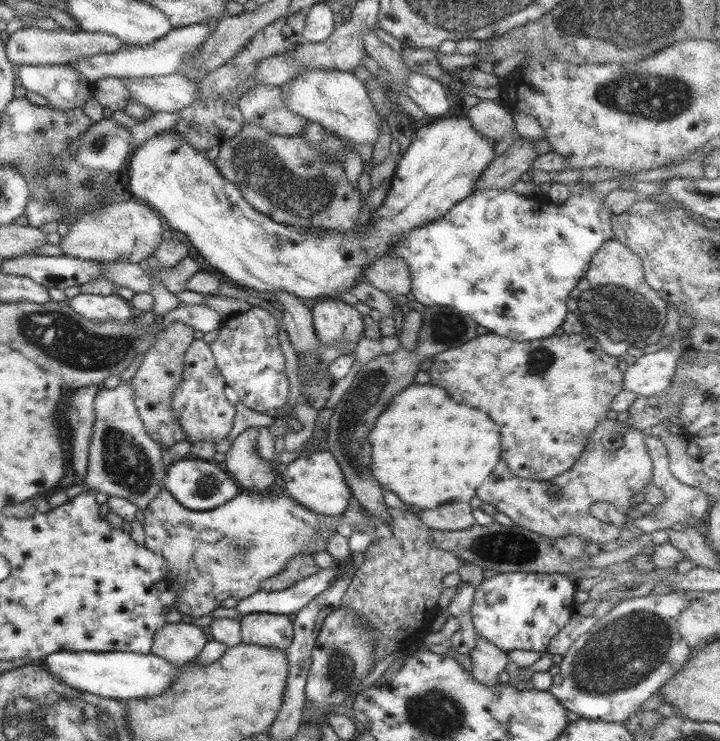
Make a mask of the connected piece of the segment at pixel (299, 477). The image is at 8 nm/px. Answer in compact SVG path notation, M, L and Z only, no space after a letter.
M325 450L311 456L298 458L288 464L280 480L280 487L285 493L299 502L304 508L312 510L316 515L344 518L351 504L351 488L345 481L344 473L332 454Z

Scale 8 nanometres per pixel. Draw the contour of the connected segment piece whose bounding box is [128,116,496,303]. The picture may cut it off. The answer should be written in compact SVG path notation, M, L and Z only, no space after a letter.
M446 116L436 121L426 121L412 135L409 149L400 159L391 178L388 196L378 208L372 210L368 231L360 235L352 235L349 231L316 236L273 221L252 208L240 190L219 173L215 162L212 163L206 154L198 152L183 138L179 138L177 132L162 131L130 154L132 159L128 167L128 186L134 199L140 198L160 216L164 216L172 228L186 234L192 246L212 266L212 271L227 282L244 289L254 288L258 292L290 293L309 303L320 298L338 298L342 292L349 292L348 287L355 284L356 280L364 281L363 270L379 256L388 254L398 237L409 233L414 227L444 216L452 205L472 194L476 180L495 160L495 144L494 139L482 136L468 117Z

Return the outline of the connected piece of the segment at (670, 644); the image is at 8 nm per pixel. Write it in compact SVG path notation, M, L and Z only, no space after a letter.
M670 591L664 595L649 595L640 597L629 597L622 599L605 615L597 619L596 624L591 627L588 632L580 635L578 640L573 642L573 645L568 649L568 652L563 654L563 659L559 664L560 673L553 677L551 687L549 688L550 694L562 705L566 710L578 714L582 719L595 720L605 723L623 723L628 720L632 715L637 714L641 709L640 706L652 696L657 694L659 690L672 679L674 675L682 671L682 667L690 660L692 655L692 647L684 641L678 633L677 620L681 615L681 610L684 610L689 605L689 599L679 591Z

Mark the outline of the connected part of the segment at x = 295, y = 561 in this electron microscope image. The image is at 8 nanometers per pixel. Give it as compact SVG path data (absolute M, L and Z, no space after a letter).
M297 554L286 562L278 574L262 580L259 590L266 592L284 590L319 570L312 555Z

